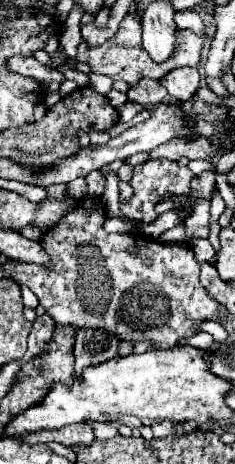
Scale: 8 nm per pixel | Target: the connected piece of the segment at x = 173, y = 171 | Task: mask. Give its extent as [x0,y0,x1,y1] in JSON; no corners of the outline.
[120,159,194,223]

